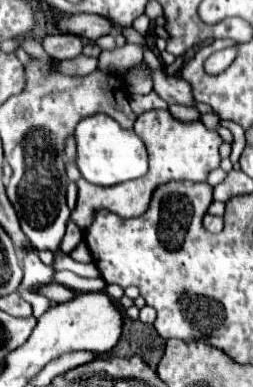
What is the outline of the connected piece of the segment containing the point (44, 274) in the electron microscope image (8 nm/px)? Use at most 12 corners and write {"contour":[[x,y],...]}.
{"contour":[[31,247],[23,261],[21,291],[55,283],[55,269]]}

